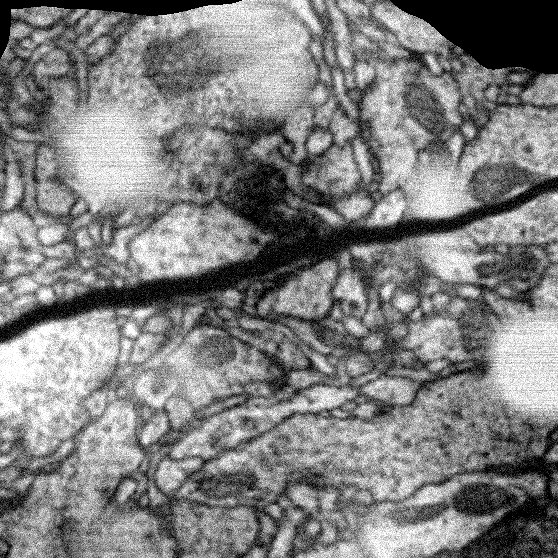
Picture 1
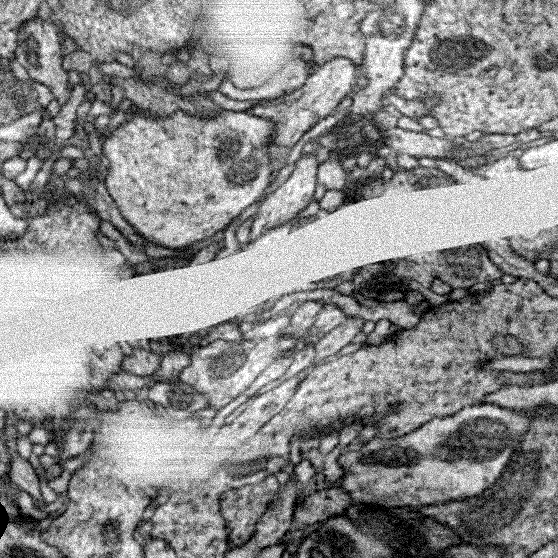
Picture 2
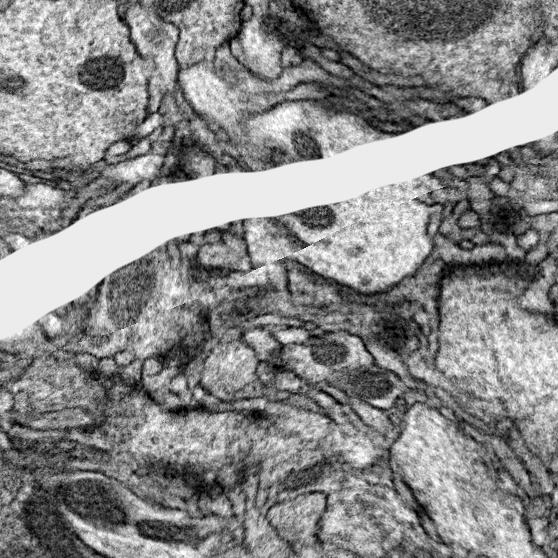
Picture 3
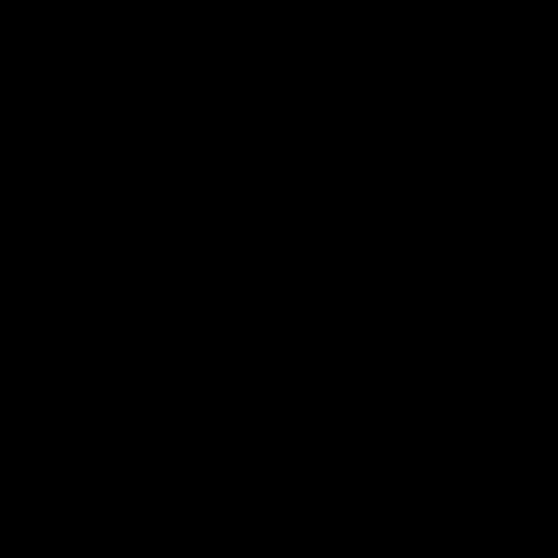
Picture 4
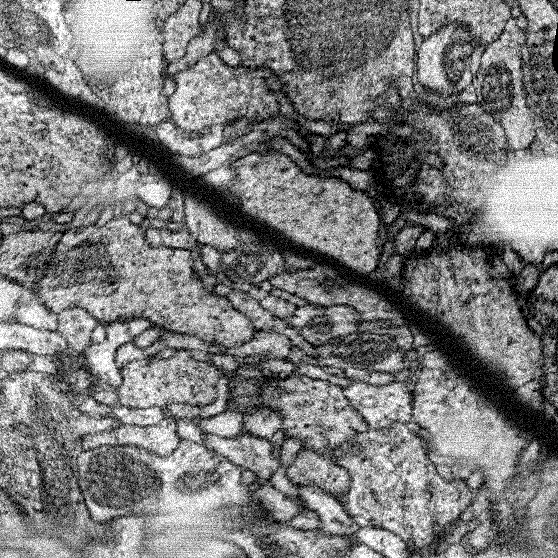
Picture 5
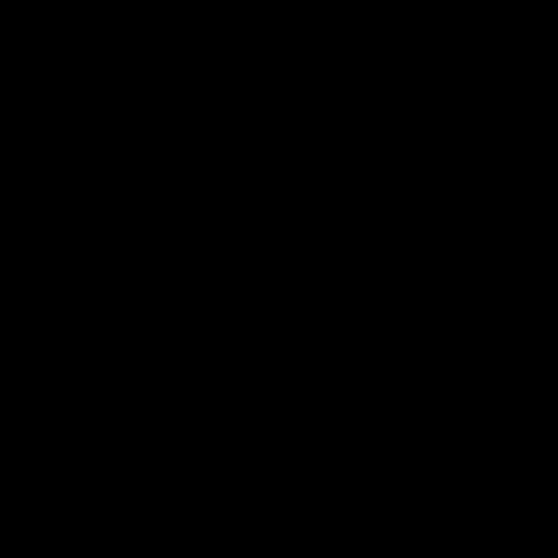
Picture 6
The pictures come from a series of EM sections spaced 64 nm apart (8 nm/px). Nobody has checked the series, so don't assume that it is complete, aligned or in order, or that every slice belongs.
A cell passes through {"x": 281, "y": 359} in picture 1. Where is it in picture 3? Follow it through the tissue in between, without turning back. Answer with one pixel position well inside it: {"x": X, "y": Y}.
{"x": 265, "y": 348}

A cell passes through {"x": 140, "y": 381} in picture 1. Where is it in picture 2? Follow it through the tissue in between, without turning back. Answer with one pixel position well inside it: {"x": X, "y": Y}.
{"x": 178, "y": 398}

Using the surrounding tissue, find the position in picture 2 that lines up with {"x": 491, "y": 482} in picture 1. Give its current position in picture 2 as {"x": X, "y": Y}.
{"x": 504, "y": 416}

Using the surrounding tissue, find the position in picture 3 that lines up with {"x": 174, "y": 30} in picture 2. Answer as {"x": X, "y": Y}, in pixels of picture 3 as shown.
{"x": 340, "y": 33}

